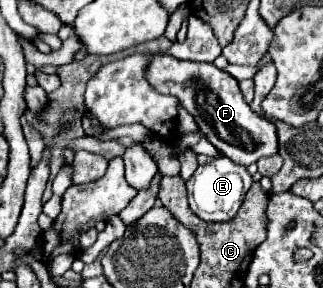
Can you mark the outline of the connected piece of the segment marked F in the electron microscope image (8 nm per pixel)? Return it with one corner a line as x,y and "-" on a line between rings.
154,56
148,70
148,82
162,94
172,94
194,116
200,132
218,148
220,156
230,158
234,164
248,166
262,156
276,154
278,138
276,126
250,110
244,102
238,82
210,62
188,62
170,56

